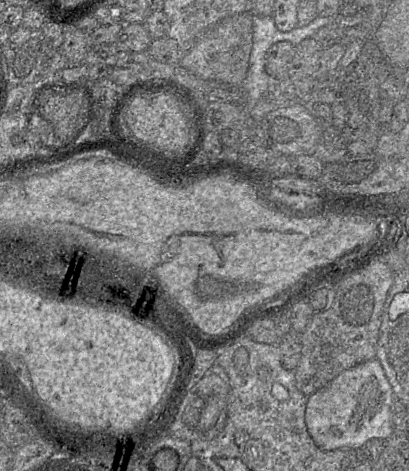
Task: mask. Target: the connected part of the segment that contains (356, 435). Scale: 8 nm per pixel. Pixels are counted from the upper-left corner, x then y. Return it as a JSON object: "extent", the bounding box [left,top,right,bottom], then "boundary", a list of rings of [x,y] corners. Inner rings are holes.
{"extent":[305,358,393,451],"boundary":[[[377,358],[341,372],[323,388],[307,397],[305,423],[309,435],[322,451],[341,447],[360,449],[373,438],[387,439],[393,432],[393,389]]]}

